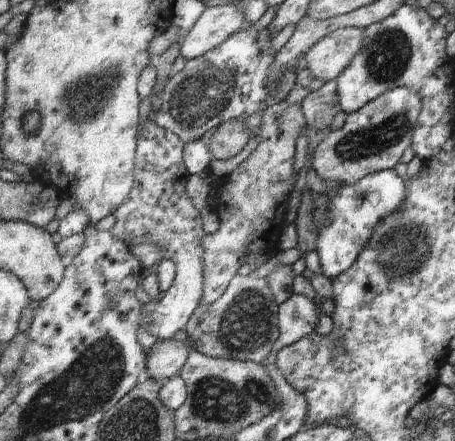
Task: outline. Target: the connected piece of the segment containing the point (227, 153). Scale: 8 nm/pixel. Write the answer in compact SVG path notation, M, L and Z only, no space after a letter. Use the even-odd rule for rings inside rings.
M242 119L222 122L210 138L208 149L214 160L227 160L242 152L250 138L250 131Z

